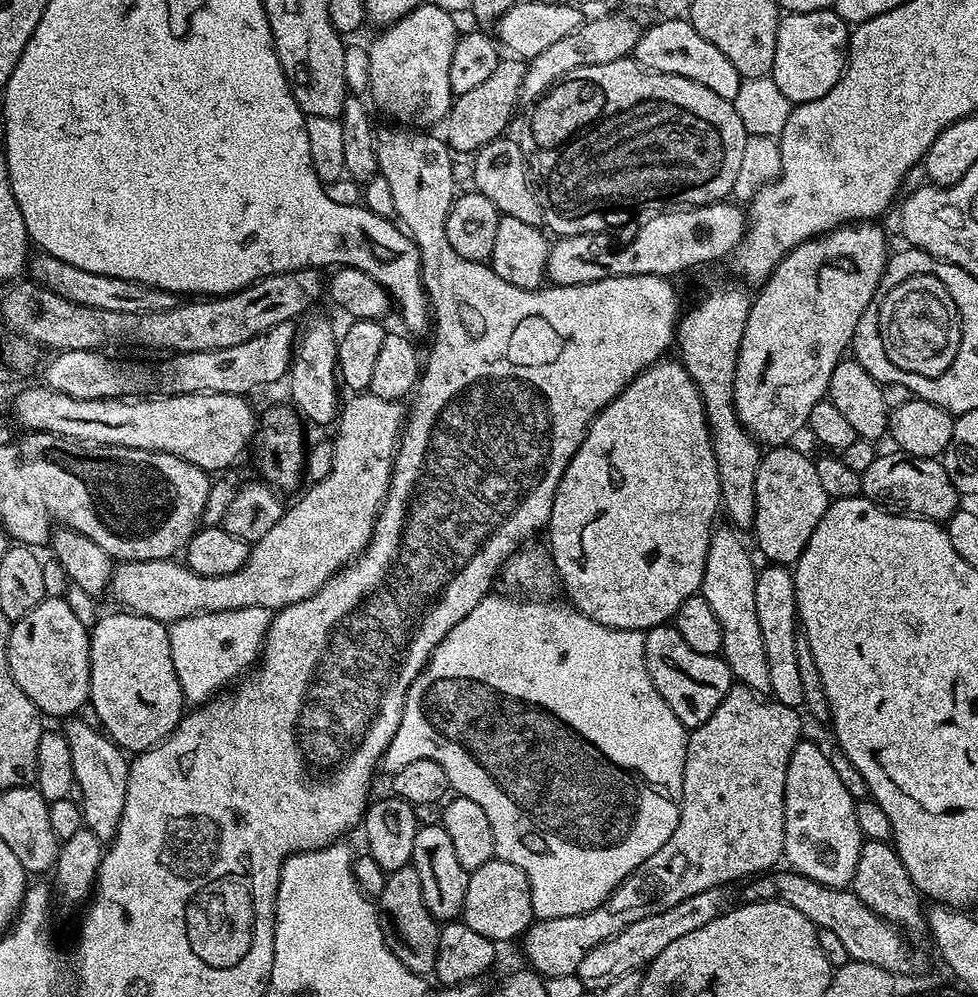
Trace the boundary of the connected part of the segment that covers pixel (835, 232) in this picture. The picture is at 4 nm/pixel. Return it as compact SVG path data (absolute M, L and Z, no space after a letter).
M853 222L851 224L842 224L839 228L834 228L823 236L816 236L812 240L807 240L799 244L797 248L791 248L783 258L776 264L775 270L768 275L767 280L759 285L758 291L752 300L752 308L746 318L746 330L742 334L742 346L738 354L738 366L734 370L734 406L742 426L753 436L756 441L764 446L784 446L792 440L801 431L805 431L810 410L818 406L820 400L825 399L830 386L830 374L834 374L834 366L851 349L854 330L858 330L858 318L866 314L866 306L870 306L870 298L874 298L874 290L878 290L878 282L882 278L884 268L888 264L890 247L888 240L884 237L884 232L879 228L876 222Z

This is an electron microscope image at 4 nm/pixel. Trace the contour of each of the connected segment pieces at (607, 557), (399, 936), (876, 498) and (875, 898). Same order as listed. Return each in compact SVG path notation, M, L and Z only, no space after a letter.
M661 359L652 364L646 371L635 376L623 390L592 420L588 433L582 438L572 461L566 466L562 478L554 494L554 506L550 510L550 518L546 525L550 555L559 583L568 594L571 607L581 612L586 618L598 622L607 628L618 630L634 630L644 632L649 628L657 628L659 624L669 623L676 611L692 596L700 591L702 574L706 570L706 550L710 546L710 538L717 523L716 515L722 512L720 503L720 483L718 482L718 462L712 449L712 434L708 430L708 419L704 413L704 403L696 384L683 364L675 359Z
M407 864L387 873L384 877L384 889L378 898L378 908L386 921L386 932L390 937L392 953L414 975L431 977L436 971L441 925L430 914L430 910L426 910L426 902L422 902L422 882L418 879L418 870Z
M899 450L877 454L874 462L860 473L860 491L881 508L897 514L919 516L925 520L947 522L961 507L962 497L956 491L950 474L946 474L943 463L936 458L911 456Z
M865 840L860 848L858 866L854 870L850 888L861 902L870 906L870 910L874 910L874 914L896 925L901 932L911 934L911 932L925 931L926 908L925 905L920 905L921 893L916 891L906 866L902 866L902 858L898 858L891 843Z

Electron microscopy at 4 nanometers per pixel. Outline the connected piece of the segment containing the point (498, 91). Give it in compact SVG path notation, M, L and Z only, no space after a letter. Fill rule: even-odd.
M502 58L498 66L494 66L494 74L486 78L474 90L466 90L466 94L456 96L450 109L438 125L441 140L456 154L469 152L475 154L482 146L486 146L491 140L501 139L512 120L512 111L516 104L521 103L520 91L522 90L522 78L526 78L527 63L520 58Z

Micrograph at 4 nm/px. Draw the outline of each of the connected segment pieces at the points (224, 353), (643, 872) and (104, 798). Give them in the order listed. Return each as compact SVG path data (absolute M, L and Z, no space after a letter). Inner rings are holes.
M292 322L270 326L270 330L250 338L250 342L241 342L239 346L230 346L213 352L181 352L173 355L173 360L166 361L156 372L156 380L161 388L159 391L164 394L217 392L244 396L254 391L259 384L283 381L292 366L298 339L296 326Z
M737 683L733 686L726 698L718 702L718 710L714 710L714 714L710 714L702 726L688 732L680 821L678 826L674 826L674 834L670 834L666 846L650 854L650 858L639 864L612 891L612 895L594 906L594 910L586 914L536 920L532 923L522 937L524 956L528 959L527 967L549 981L560 980L563 976L575 977L584 953L609 940L614 934L626 930L626 926L650 914L662 914L662 910L670 910L670 906L682 902L682 898L690 898L690 894L702 894L702 890L731 885L731 880L743 881L775 869L784 854L786 766L790 766L790 754L794 754L796 745L802 739L800 714L797 709L765 698L745 684Z
M81 718L63 721L62 731L70 742L70 758L74 758L74 778L78 789L78 803L84 815L84 827L89 828L101 842L110 842L126 806L126 782L129 757L95 723L87 724ZM80 792L80 796L79 796Z

